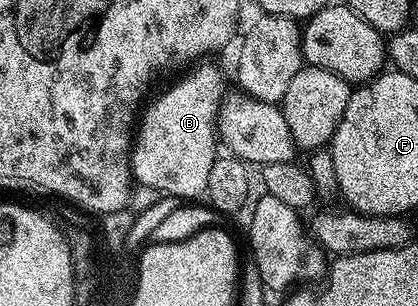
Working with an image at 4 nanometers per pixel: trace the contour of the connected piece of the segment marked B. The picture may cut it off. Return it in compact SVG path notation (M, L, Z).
M214 62L191 67L167 92L145 105L130 149L130 171L138 184L152 186L159 194L184 196L180 198L198 198L205 193L212 162L220 152L216 125L222 97L228 91L221 70L210 63Z

